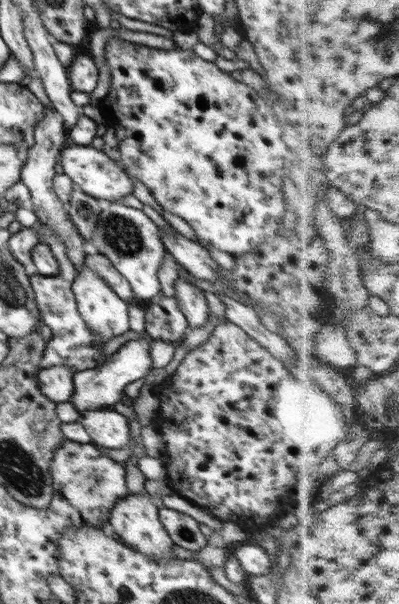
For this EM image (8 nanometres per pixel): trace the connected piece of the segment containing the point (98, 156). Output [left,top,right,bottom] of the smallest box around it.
[59,145,134,202]

